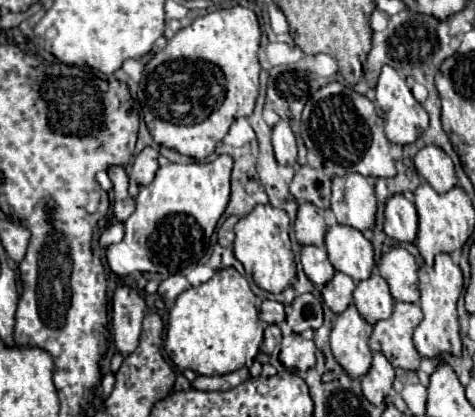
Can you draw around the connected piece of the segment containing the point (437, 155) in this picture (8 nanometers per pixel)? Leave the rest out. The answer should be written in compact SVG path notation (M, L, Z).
M424 146L414 158L414 166L436 192L448 192L458 184L452 158L440 146Z

